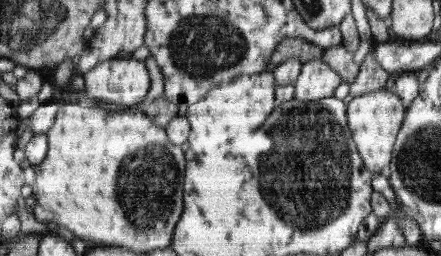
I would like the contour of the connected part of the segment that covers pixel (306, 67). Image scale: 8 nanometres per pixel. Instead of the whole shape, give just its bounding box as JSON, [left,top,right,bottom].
[294,58,341,101]

